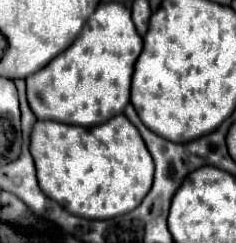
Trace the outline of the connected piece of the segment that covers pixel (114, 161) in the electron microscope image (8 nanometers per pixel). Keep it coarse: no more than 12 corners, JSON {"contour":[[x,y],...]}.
{"contour":[[124,117],[36,121],[40,189],[112,219],[146,197],[154,161]]}

